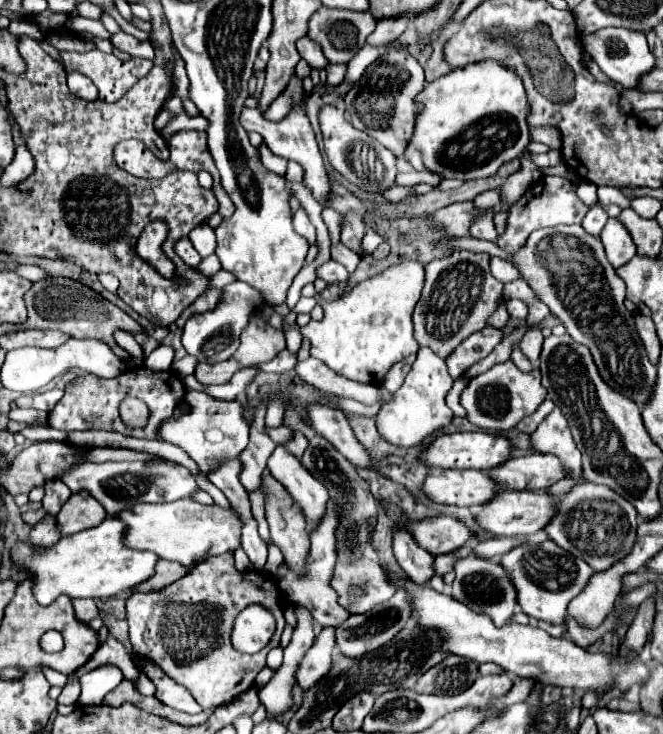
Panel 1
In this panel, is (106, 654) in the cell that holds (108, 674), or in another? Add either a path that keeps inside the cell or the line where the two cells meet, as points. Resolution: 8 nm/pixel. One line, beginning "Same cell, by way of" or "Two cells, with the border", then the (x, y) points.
Two cells, with the border (80, 679), (82, 675), (85, 675), (93, 668), (111, 663), (122, 670), (125, 680)

